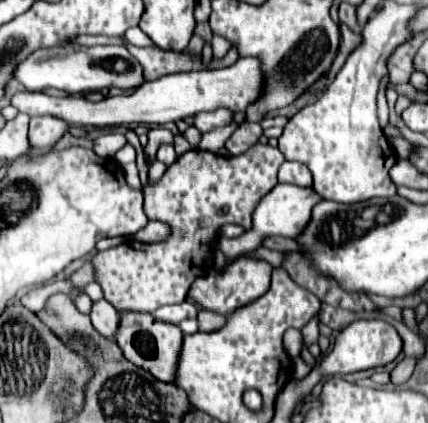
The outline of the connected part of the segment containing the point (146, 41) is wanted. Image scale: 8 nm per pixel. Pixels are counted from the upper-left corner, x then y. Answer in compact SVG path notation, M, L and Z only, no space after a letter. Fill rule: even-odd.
M136 26L136 28L130 28L124 36L126 36L126 40L128 40L130 44L134 44L134 46L152 46L152 40L150 40L142 30L138 30L138 26Z

